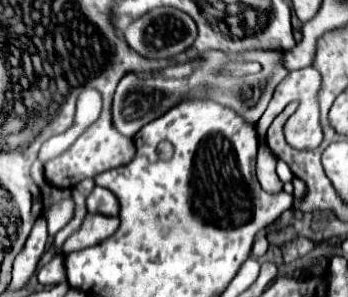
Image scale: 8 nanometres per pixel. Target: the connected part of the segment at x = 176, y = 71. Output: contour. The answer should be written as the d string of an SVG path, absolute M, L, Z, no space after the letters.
M251 49L251 51L239 51L233 53L233 61L239 59L251 59L261 63L261 73L247 75L243 79L231 79L231 77L215 77L217 67L229 61L225 51L205 51L199 57L177 63L161 71L141 71L141 73L127 73L115 91L113 97L113 125L115 129L125 135L133 137L143 125L153 121L155 117L161 117L167 109L177 105L183 99L189 97L209 97L213 101L219 101L231 109L235 109L241 117L257 123L261 113L265 113L269 101L273 99L275 87L289 75L289 71L283 67L283 51L269 51L269 49Z

